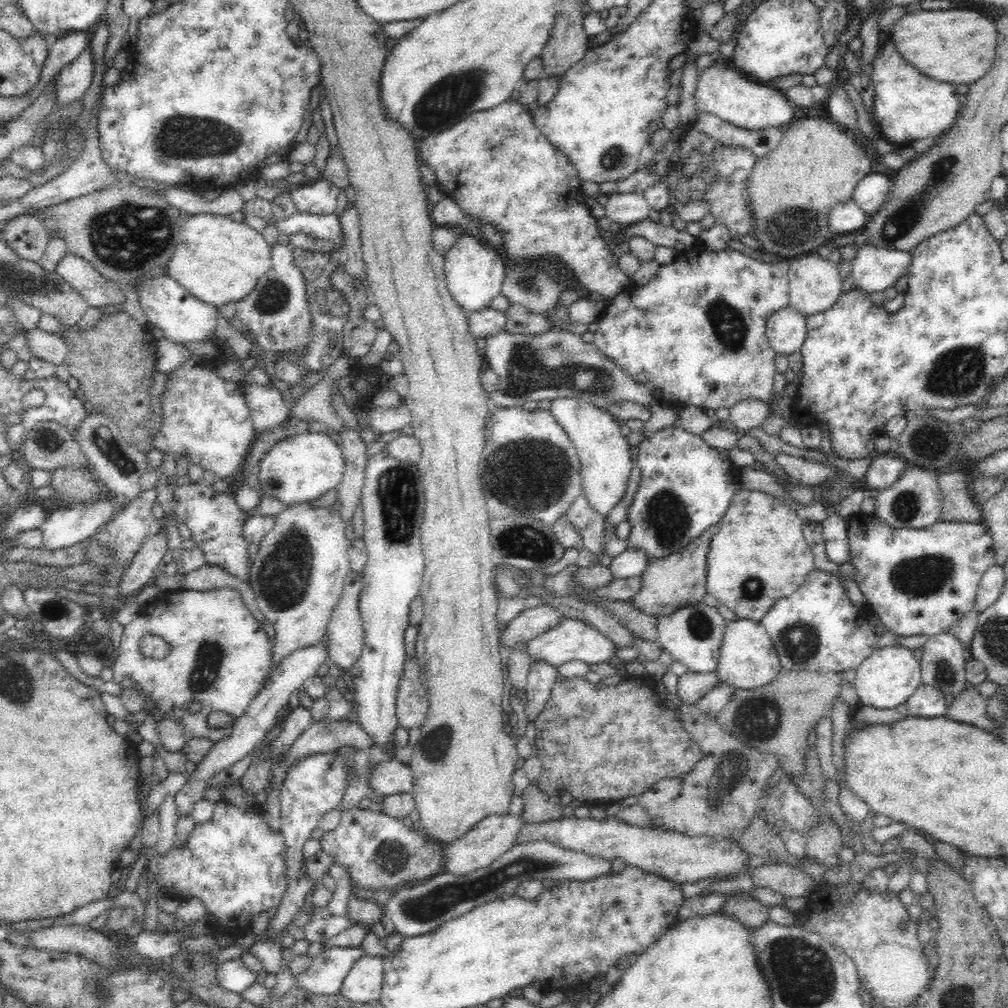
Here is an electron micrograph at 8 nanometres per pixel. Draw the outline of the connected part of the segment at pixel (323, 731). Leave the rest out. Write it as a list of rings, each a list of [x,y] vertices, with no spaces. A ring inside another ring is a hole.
[[[327,717],[318,722],[313,720],[288,749],[285,760],[281,763],[274,761],[271,775],[278,784],[282,784],[294,760],[314,752],[338,751],[342,746],[354,746],[356,749],[367,750],[375,746],[375,742],[357,721],[350,722],[348,719],[331,721]]]

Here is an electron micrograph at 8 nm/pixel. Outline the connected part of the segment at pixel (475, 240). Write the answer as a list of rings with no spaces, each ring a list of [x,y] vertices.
[[[464,231],[443,257],[447,289],[466,312],[478,312],[490,307],[492,300],[501,294],[507,262],[499,250],[492,250],[476,232]]]

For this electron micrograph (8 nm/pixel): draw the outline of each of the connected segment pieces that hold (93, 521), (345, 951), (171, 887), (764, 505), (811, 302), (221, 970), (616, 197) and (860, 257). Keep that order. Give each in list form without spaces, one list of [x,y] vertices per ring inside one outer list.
[[[107,493],[106,498],[101,498],[94,504],[50,512],[50,516],[39,528],[42,544],[38,549],[41,552],[54,552],[91,538],[106,520],[111,520],[116,511],[122,510],[127,503],[128,501]]]
[[[324,948],[302,974],[294,976],[293,986],[315,995],[333,995],[339,992],[344,978],[352,969],[362,950],[354,948]]]
[[[227,800],[215,803],[210,820],[195,823],[194,830],[186,844],[173,846],[164,854],[151,853],[142,872],[148,884],[156,883],[157,894],[175,898],[196,897],[202,901],[206,913],[215,924],[216,934],[232,936],[235,940],[248,934],[252,918],[267,913],[272,907],[280,906],[289,888],[289,875],[286,866],[287,848],[282,833],[274,830],[264,821],[260,813],[248,812]]]
[[[738,488],[732,496],[724,516],[722,516],[720,522],[717,524],[718,528],[716,528],[716,532],[710,540],[710,544],[708,544],[709,552],[707,555],[706,590],[708,594],[711,594],[717,599],[718,604],[724,604],[730,610],[733,610],[736,619],[750,619],[760,622],[762,617],[766,616],[766,613],[774,606],[774,603],[776,603],[778,599],[794,594],[794,592],[804,584],[804,581],[810,572],[816,570],[813,551],[803,535],[804,520],[802,517],[798,516],[795,508],[791,507],[792,503],[793,502],[789,497],[786,499],[778,499],[778,497],[760,490],[752,491]]]
[[[808,253],[789,259],[789,304],[790,308],[796,309],[804,316],[812,316],[824,312],[842,294],[842,278],[837,263],[830,262],[818,253]]]
[[[239,958],[219,964],[215,976],[220,987],[233,993],[244,992],[250,985],[255,984],[257,978],[257,974],[247,970]]]
[[[607,193],[605,204],[607,218],[623,227],[632,226],[649,219],[650,205],[642,193]]]
[[[873,244],[860,245],[850,263],[850,274],[856,286],[871,294],[894,286],[896,280],[906,274],[910,253]]]

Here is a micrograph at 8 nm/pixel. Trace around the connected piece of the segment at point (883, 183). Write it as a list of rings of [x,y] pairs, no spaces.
[[[870,172],[858,181],[851,198],[868,215],[878,214],[891,190],[891,179],[882,172]]]

